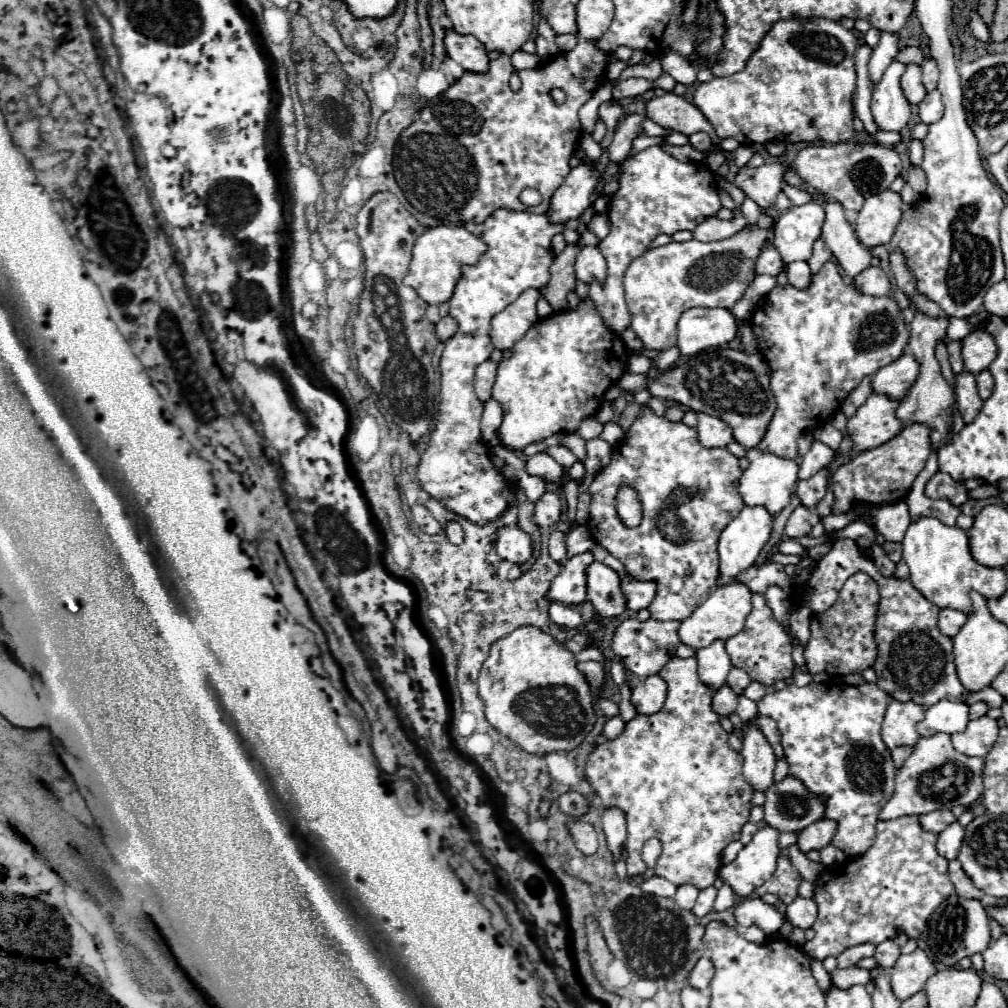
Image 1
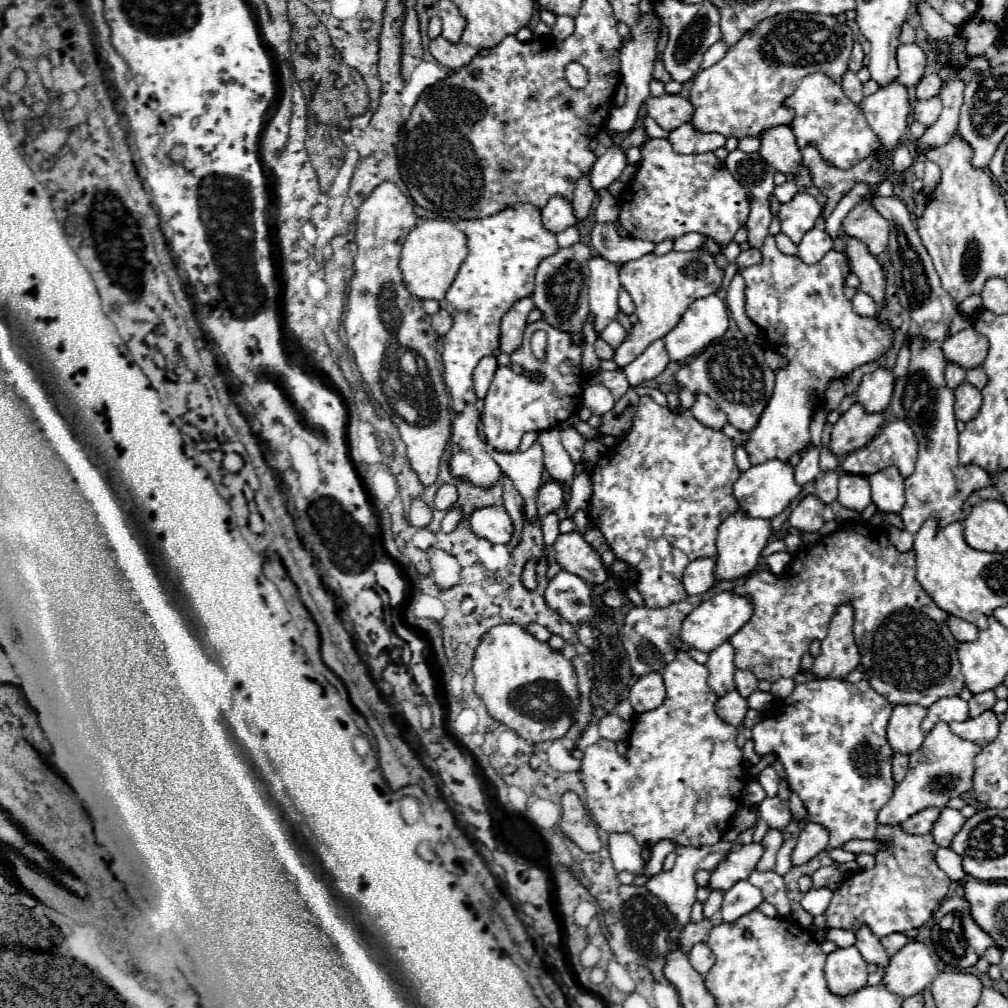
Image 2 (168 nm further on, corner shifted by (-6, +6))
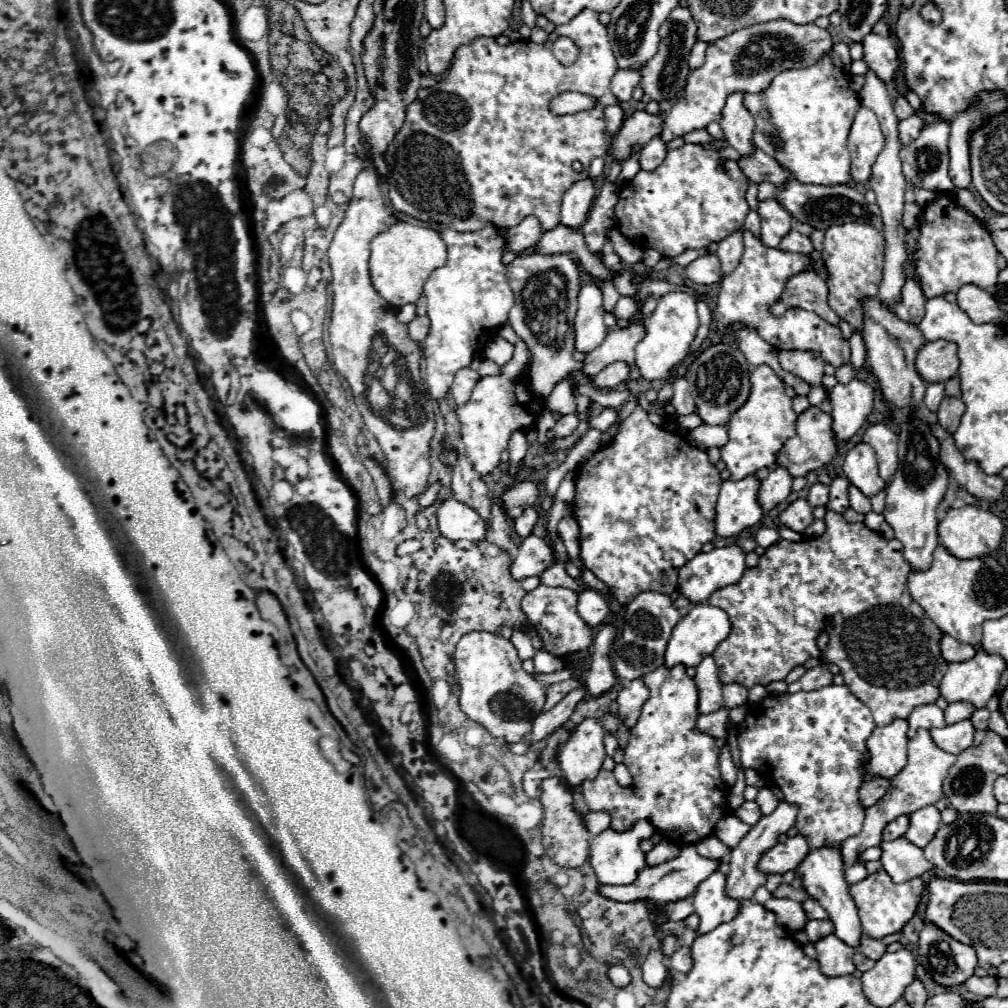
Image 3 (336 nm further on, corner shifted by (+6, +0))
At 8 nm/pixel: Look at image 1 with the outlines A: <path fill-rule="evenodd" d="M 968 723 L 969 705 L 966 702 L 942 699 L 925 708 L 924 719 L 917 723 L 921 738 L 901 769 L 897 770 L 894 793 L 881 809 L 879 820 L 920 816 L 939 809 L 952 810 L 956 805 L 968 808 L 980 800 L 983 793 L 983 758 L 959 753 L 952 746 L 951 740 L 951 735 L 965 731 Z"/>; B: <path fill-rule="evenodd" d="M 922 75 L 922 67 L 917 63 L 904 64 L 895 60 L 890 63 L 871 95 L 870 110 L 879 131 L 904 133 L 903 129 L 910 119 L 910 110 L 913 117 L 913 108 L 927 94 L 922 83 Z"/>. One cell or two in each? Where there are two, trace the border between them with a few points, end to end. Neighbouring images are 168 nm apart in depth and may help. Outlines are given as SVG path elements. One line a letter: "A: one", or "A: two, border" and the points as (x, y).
A: two, border (950, 735), (946, 732), (938, 731), (930, 736), (921, 737)
B: two, border (906, 64), (899, 83), (901, 91), (912, 108)

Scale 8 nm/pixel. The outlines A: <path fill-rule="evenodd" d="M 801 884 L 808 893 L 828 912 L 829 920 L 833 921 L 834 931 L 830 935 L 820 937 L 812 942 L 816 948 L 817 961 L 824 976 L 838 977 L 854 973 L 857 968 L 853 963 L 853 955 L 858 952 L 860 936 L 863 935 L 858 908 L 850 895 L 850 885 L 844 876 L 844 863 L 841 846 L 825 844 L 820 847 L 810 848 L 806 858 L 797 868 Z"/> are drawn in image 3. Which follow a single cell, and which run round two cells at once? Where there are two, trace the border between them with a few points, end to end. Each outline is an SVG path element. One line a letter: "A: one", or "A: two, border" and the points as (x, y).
A: two, border (833, 934), (845, 943), (856, 948)

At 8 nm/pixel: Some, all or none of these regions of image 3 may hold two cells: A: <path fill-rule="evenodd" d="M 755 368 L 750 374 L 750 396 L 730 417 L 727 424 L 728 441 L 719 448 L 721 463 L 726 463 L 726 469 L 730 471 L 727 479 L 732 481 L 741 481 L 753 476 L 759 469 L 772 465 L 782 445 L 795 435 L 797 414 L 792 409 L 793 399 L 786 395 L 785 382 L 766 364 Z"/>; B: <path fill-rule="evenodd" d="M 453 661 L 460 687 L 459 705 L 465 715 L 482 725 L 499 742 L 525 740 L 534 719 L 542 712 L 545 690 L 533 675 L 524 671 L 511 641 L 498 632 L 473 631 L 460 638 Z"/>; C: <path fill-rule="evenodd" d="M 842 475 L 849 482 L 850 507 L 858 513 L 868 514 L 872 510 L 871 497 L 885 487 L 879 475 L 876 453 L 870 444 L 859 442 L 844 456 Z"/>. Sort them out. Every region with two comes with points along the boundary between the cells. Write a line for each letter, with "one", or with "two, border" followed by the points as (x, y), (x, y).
A: one
B: one
C: two, border (849, 483), (855, 484), (870, 498)

